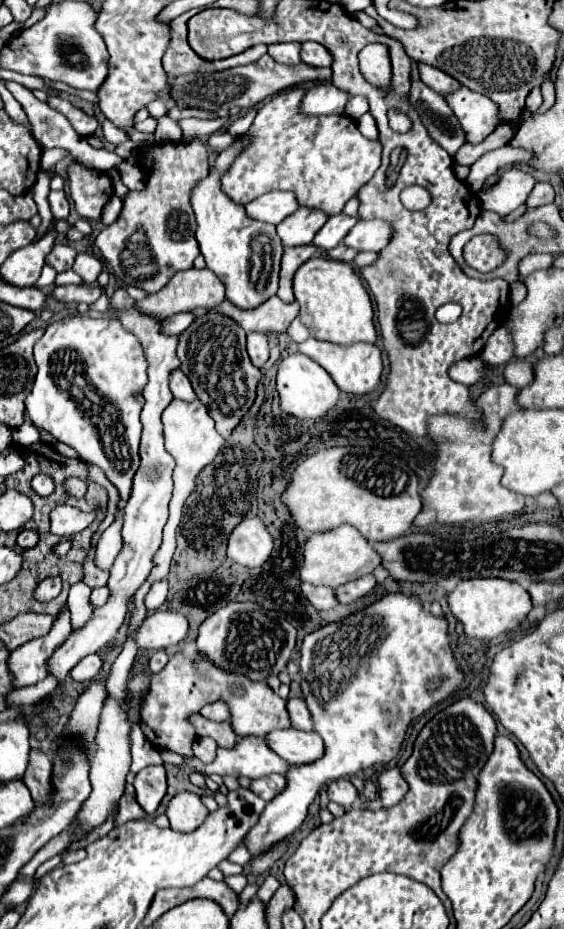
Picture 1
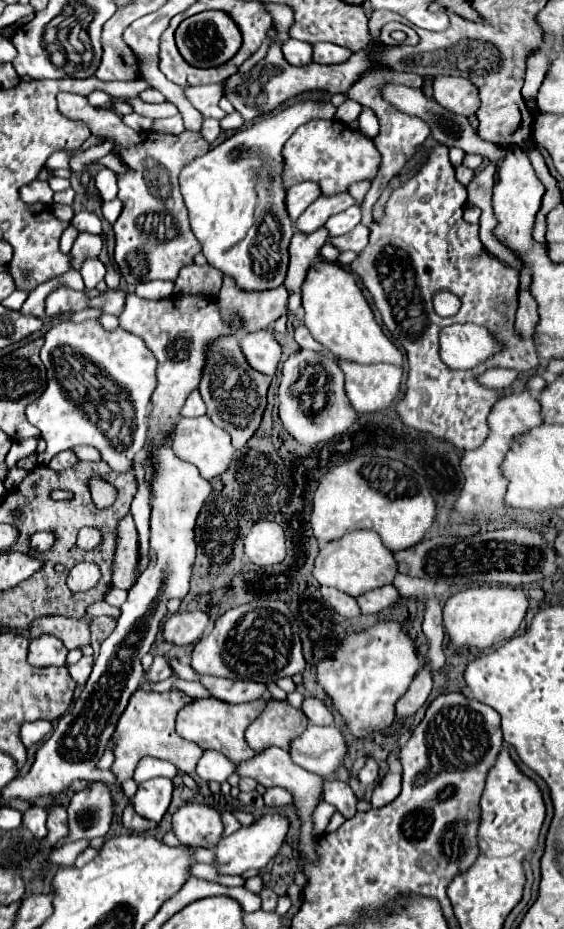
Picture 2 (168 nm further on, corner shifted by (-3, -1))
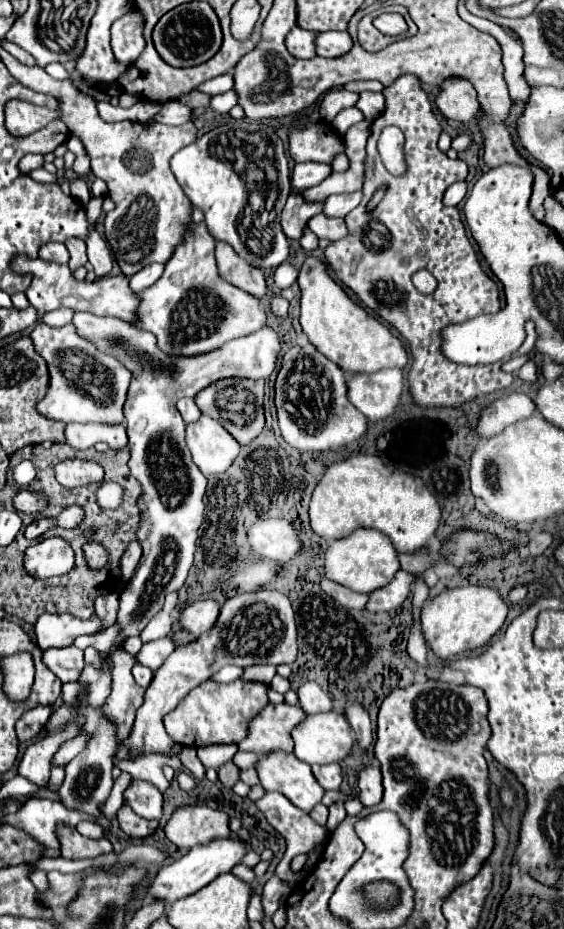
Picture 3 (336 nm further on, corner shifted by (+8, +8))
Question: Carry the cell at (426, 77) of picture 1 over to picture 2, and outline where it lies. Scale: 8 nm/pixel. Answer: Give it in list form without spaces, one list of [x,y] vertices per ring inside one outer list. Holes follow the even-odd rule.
[[[437,76],[433,80],[435,100],[449,112],[461,114],[465,118],[473,116],[481,104],[479,90],[467,78],[455,76]]]

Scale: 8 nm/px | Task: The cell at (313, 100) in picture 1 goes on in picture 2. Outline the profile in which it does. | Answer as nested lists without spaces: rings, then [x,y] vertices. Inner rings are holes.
[[[297,102],[289,108],[283,108],[275,116],[265,116],[259,122],[253,122],[209,150],[205,156],[195,158],[183,166],[179,174],[181,194],[189,210],[191,228],[197,240],[203,246],[203,254],[211,266],[235,278],[237,286],[243,290],[271,290],[283,284],[287,264],[289,264],[289,240],[293,236],[293,226],[285,210],[285,188],[281,186],[281,150],[289,136],[305,122],[313,118],[333,118],[335,106],[331,102]]]

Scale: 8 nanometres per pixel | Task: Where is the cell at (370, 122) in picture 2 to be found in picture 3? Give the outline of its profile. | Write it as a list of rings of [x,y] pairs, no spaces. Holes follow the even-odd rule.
[[[362,91],[362,93],[360,93],[360,99],[358,99],[358,103],[356,103],[356,107],[362,109],[364,119],[372,123],[376,117],[382,115],[382,109],[384,109],[384,97],[382,97],[382,93]]]

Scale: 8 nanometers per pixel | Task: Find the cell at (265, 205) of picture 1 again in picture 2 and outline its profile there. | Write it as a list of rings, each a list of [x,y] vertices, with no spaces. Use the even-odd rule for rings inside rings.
[[[301,182],[297,186],[291,186],[285,198],[291,220],[295,222],[307,210],[307,206],[317,200],[317,196],[321,196],[321,190],[317,190],[317,182]]]

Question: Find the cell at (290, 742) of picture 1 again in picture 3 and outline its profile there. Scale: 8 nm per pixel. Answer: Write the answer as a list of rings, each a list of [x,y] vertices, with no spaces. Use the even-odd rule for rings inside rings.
[[[334,711],[308,715],[306,721],[292,731],[292,739],[298,759],[322,759],[322,763],[346,759],[354,743],[348,731],[348,719]]]

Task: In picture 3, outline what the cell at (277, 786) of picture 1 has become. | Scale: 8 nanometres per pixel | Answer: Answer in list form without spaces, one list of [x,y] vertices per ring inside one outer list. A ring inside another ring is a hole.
[[[266,791],[266,793],[256,801],[256,807],[264,813],[264,817],[268,819],[268,823],[286,839],[286,845],[288,845],[288,849],[286,849],[282,861],[280,861],[278,867],[276,867],[276,875],[278,875],[286,885],[290,885],[290,887],[298,885],[300,877],[290,869],[290,861],[292,861],[298,853],[308,853],[308,851],[312,851],[316,845],[324,845],[324,841],[326,841],[326,837],[328,837],[328,829],[316,825],[306,813],[298,811],[282,793],[276,793],[276,791]]]

